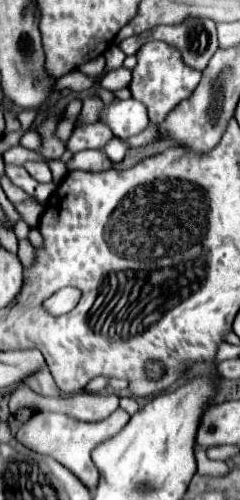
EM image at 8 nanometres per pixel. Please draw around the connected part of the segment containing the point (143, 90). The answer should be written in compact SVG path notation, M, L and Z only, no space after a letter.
M150 41L146 43L138 53L138 65L132 69L132 81L130 81L130 91L132 97L142 101L148 107L148 117L150 119L166 119L166 115L182 101L192 95L196 85L200 83L202 71L188 67L178 49L162 43L162 41Z

